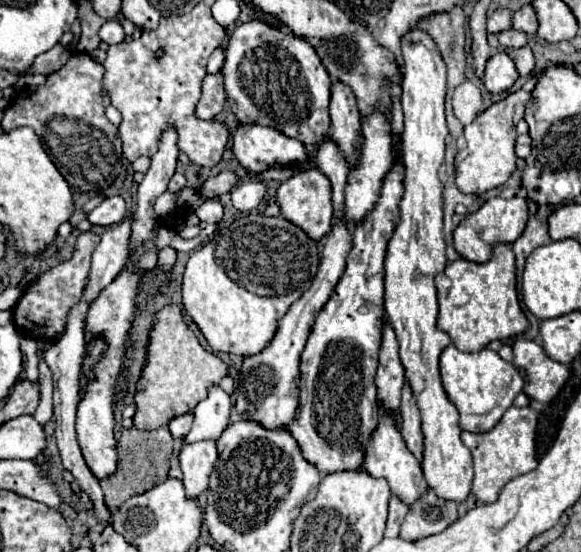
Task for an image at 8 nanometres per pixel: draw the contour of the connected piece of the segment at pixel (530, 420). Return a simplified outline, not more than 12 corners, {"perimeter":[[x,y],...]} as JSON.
{"perimeter":[[508,408],[482,434],[462,432],[472,492],[496,502],[536,468],[538,412]]}

